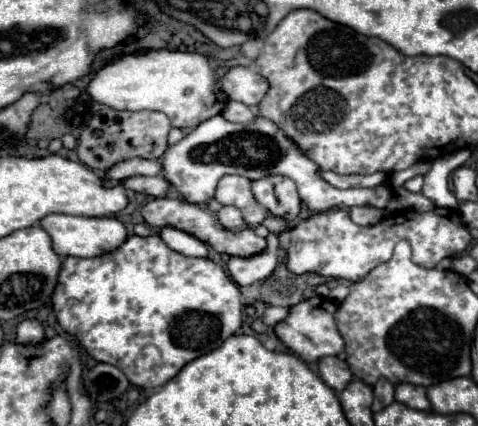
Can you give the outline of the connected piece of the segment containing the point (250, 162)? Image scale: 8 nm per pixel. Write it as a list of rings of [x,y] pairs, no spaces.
[[[222,116],[210,118],[196,126],[190,134],[186,134],[178,144],[168,146],[166,154],[162,156],[164,178],[192,204],[202,204],[214,198],[216,184],[226,174],[246,176],[248,180],[260,180],[274,174],[286,176],[296,182],[300,200],[306,204],[308,212],[320,214],[334,208],[352,208],[352,206],[374,206],[386,208],[388,202],[394,198],[388,186],[382,188],[360,188],[360,190],[340,190],[330,186],[320,176],[320,166],[312,162],[300,146],[288,138],[272,120],[264,116],[256,116],[248,124],[234,124],[224,120]]]

